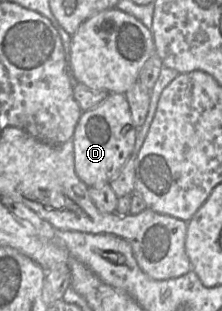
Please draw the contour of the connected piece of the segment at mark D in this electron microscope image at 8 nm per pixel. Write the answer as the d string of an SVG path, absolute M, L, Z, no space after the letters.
M110 93L96 107L83 112L72 138L77 176L88 187L109 184L132 153L137 129L124 93Z

